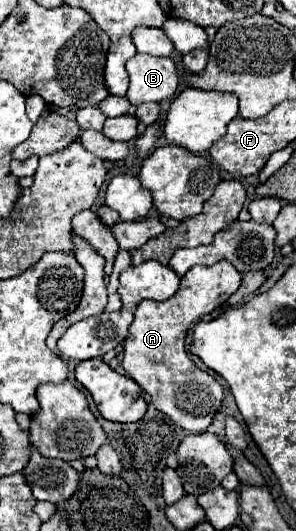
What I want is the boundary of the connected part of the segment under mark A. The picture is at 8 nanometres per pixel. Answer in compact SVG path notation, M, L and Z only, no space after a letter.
M220 261L212 267L192 267L182 285L168 301L144 299L134 313L130 333L124 341L122 367L142 391L152 397L156 409L168 415L176 425L190 433L204 433L214 415L222 407L222 385L206 371L202 371L186 353L186 333L204 315L220 307L240 287L242 275L228 263Z

